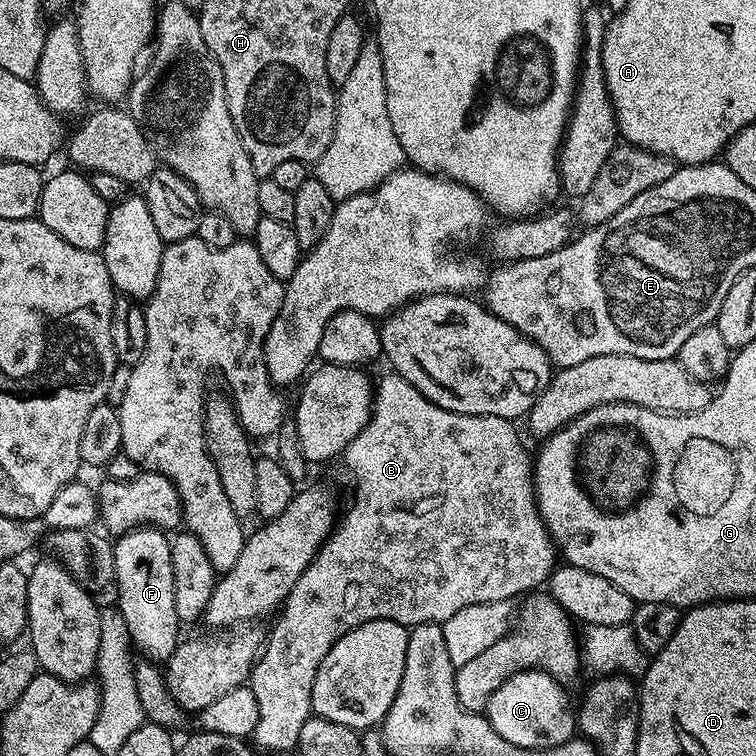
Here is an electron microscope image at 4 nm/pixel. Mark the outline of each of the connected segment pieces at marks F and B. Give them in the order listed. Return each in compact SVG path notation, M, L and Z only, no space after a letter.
M147 526L127 532L114 544L114 593L120 599L118 607L122 618L126 618L126 630L135 651L143 659L153 662L166 662L170 659L182 639L182 621L178 618L178 610L174 610L174 562L170 562L171 545L171 539L161 529Z
M387 374L374 388L372 413L366 422L366 426L350 442L348 449L342 454L344 468L352 479L352 505L348 513L339 517L338 523L333 527L327 544L306 566L304 573L298 578L298 582L290 590L285 598L278 615L275 617L276 625L272 633L267 633L262 644L262 651L256 657L256 663L252 666L250 687L254 698L258 698L258 726L254 733L255 747L264 752L292 752L298 742L298 734L302 734L302 726L306 726L312 711L312 691L314 690L314 678L318 674L318 666L326 654L350 630L362 626L366 622L375 620L393 620L405 626L413 624L439 624L454 618L458 610L466 610L466 606L478 606L482 602L502 602L503 600L515 601L516 596L523 597L541 586L547 585L553 569L558 564L558 549L552 542L552 535L548 533L548 527L544 525L544 519L540 517L540 508L536 505L536 486L534 483L534 456L524 449L520 436L516 433L517 425L506 418L494 418L493 416L471 416L470 414L458 414L450 410L442 410L442 406L432 404L406 378L395 374Z

